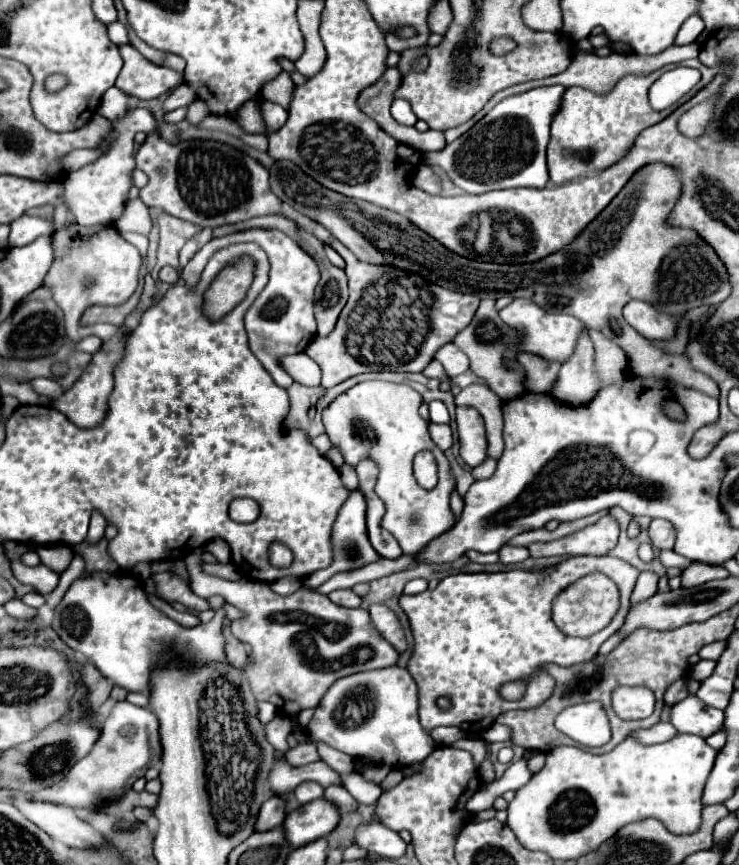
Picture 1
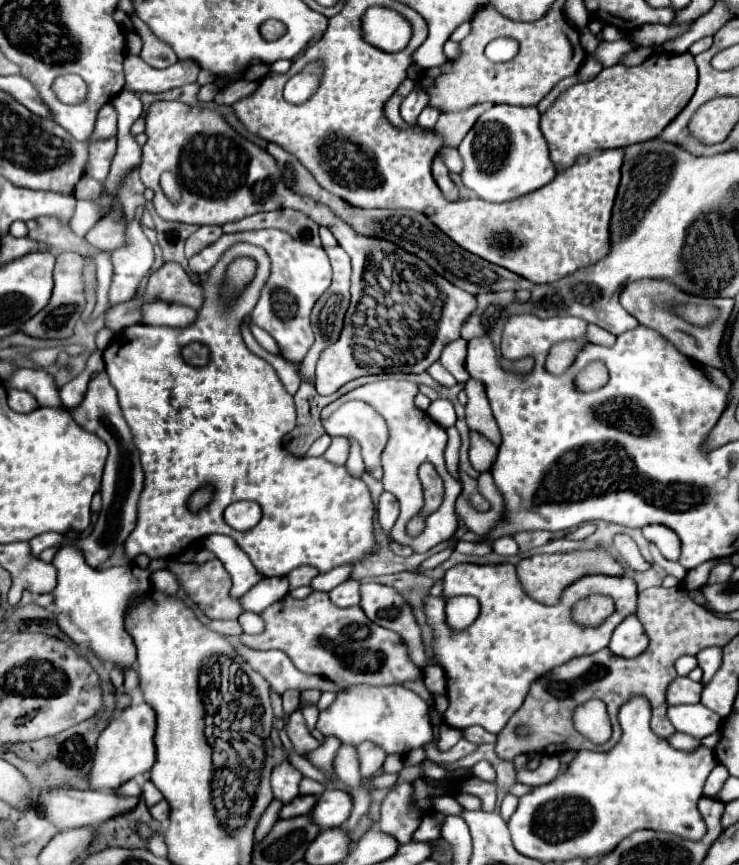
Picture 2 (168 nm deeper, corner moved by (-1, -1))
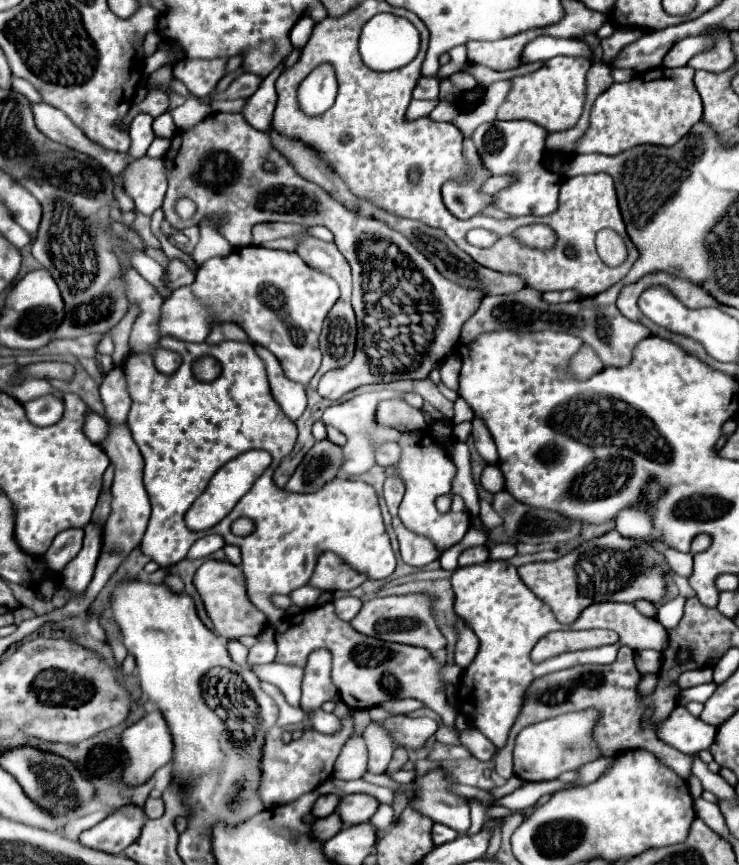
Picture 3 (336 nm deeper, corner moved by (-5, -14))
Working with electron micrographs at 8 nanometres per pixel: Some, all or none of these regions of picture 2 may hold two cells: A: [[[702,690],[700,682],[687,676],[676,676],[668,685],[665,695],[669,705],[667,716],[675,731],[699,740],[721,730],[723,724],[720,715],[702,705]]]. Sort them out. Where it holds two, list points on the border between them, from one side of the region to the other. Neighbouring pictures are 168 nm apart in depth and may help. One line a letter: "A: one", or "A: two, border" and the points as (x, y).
A: two, border (700, 702), (684, 703), (669, 706)

